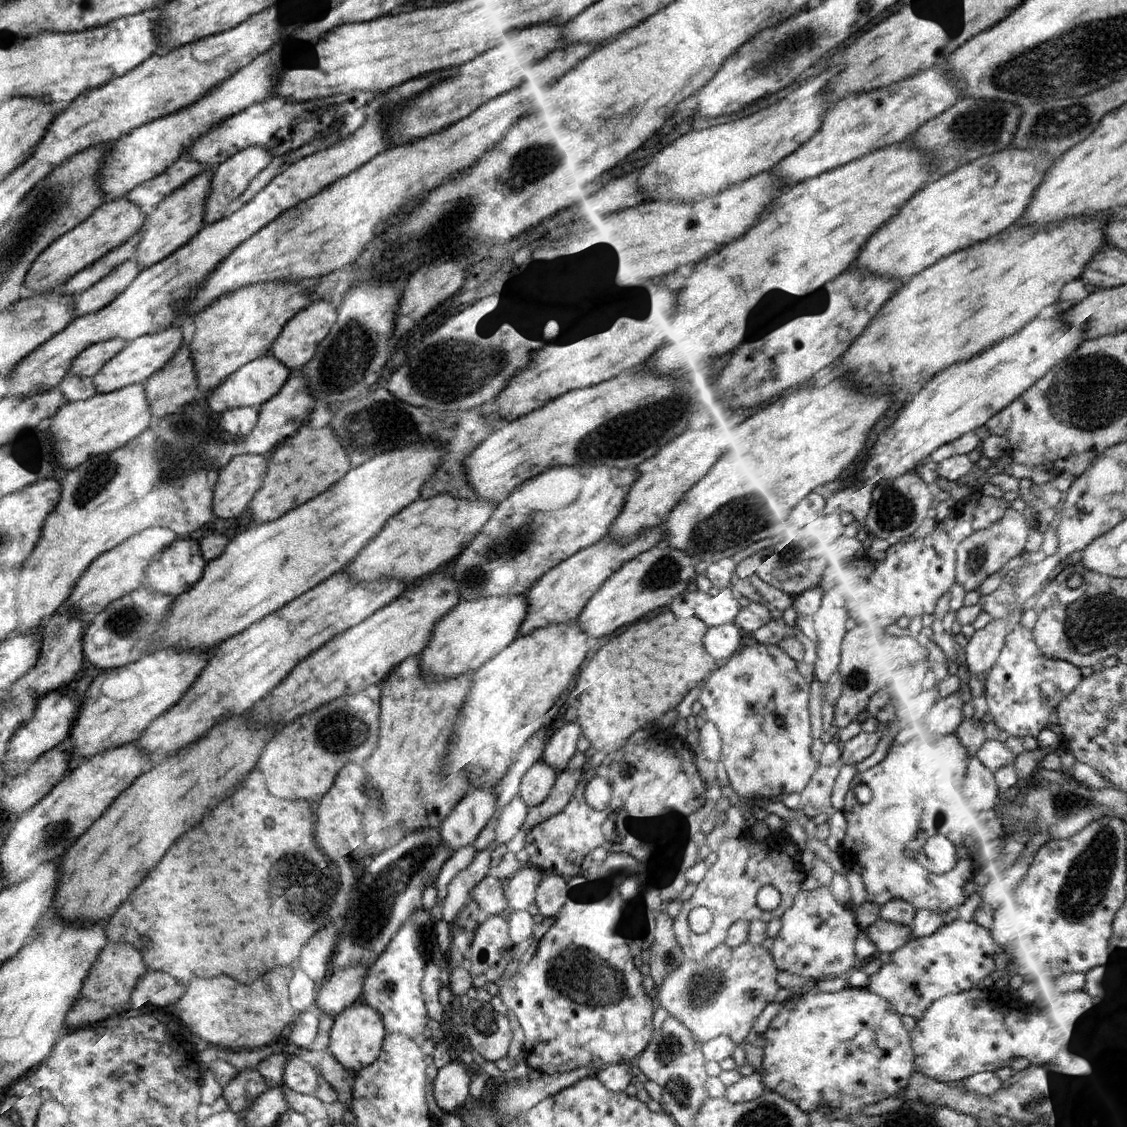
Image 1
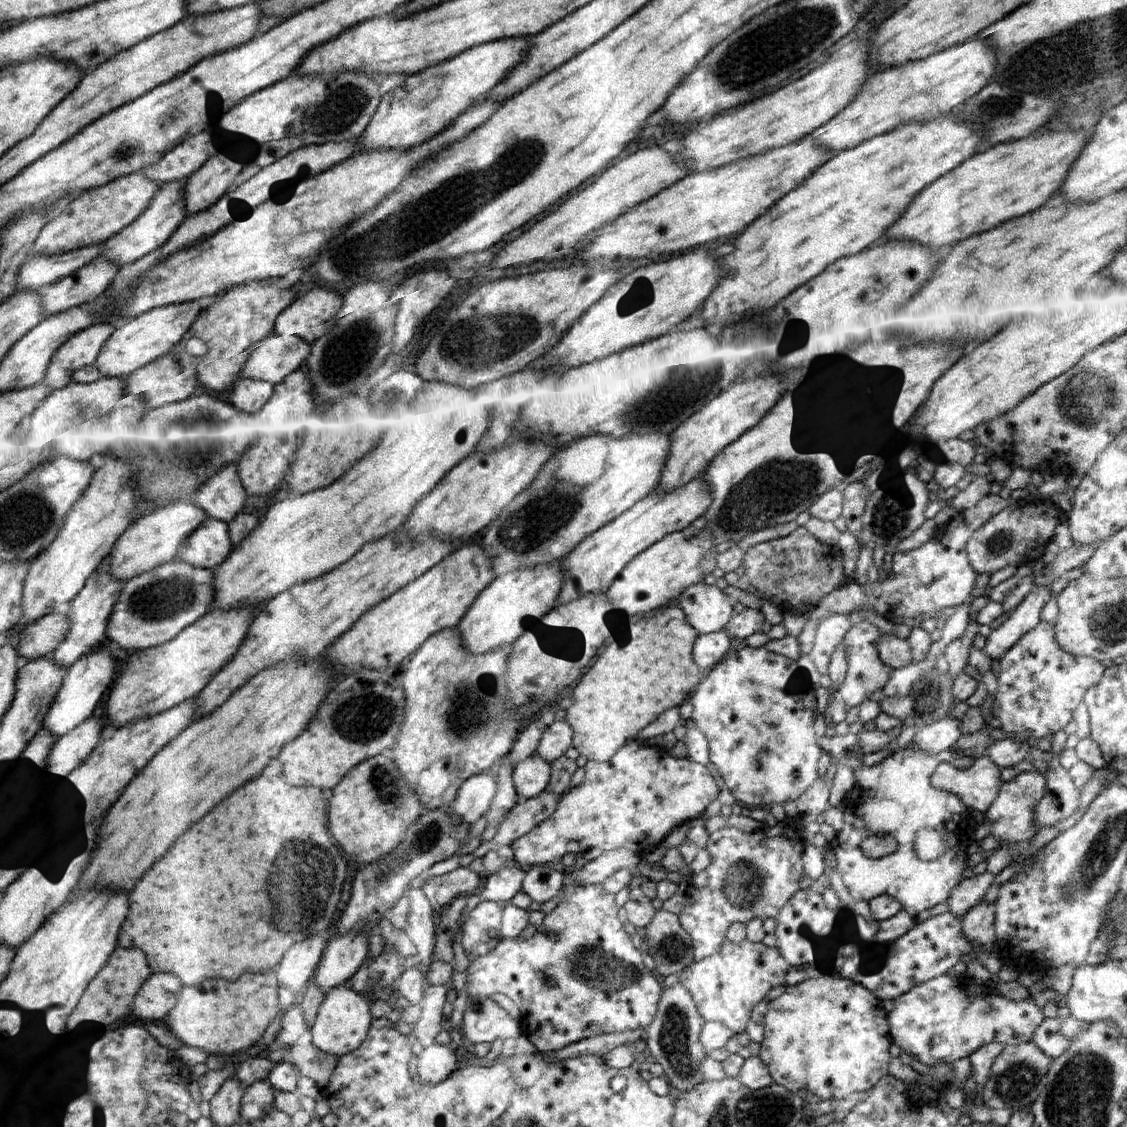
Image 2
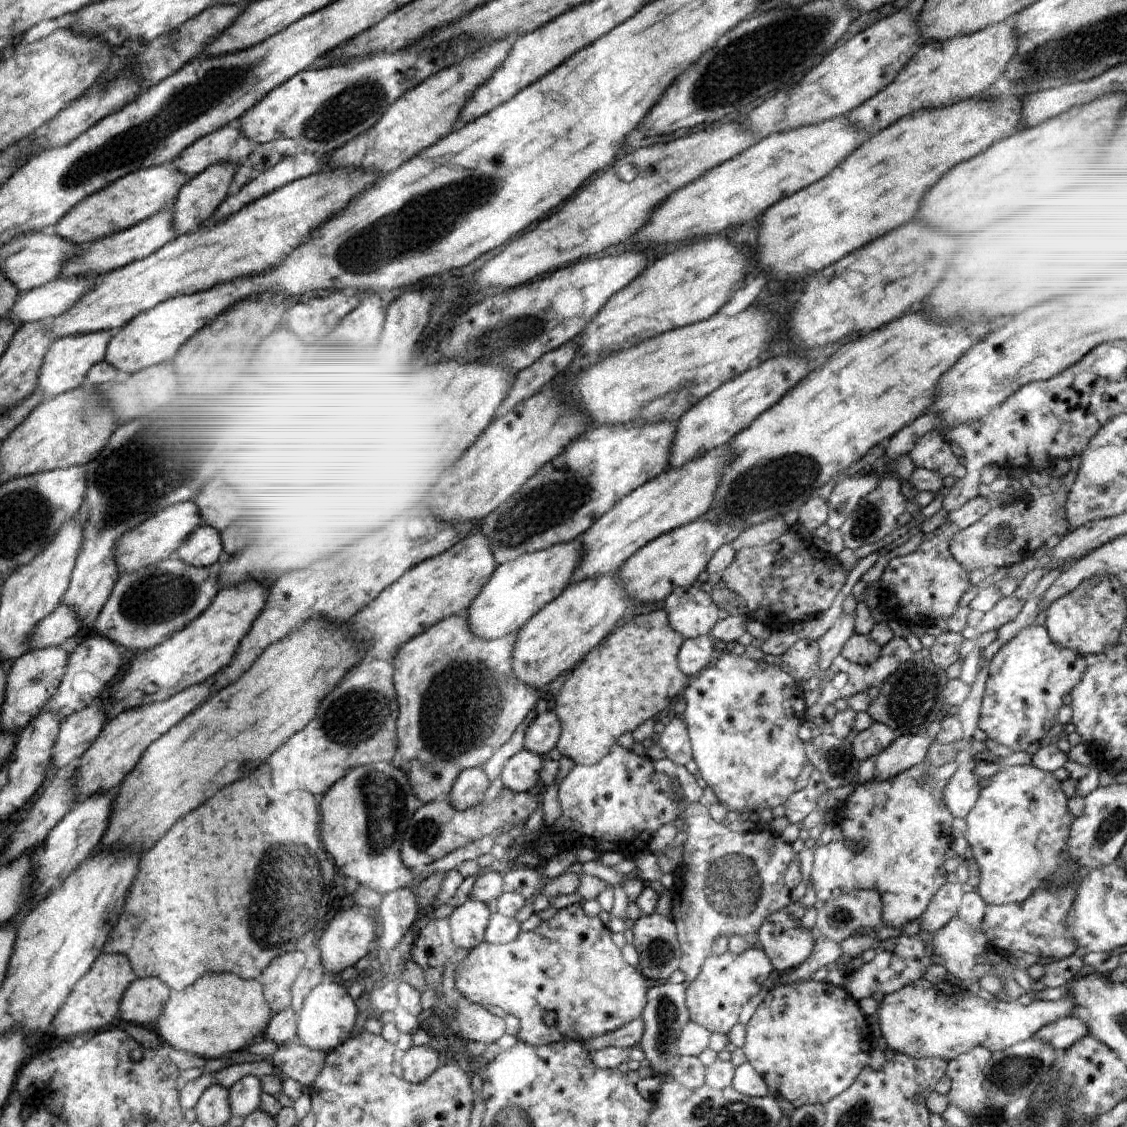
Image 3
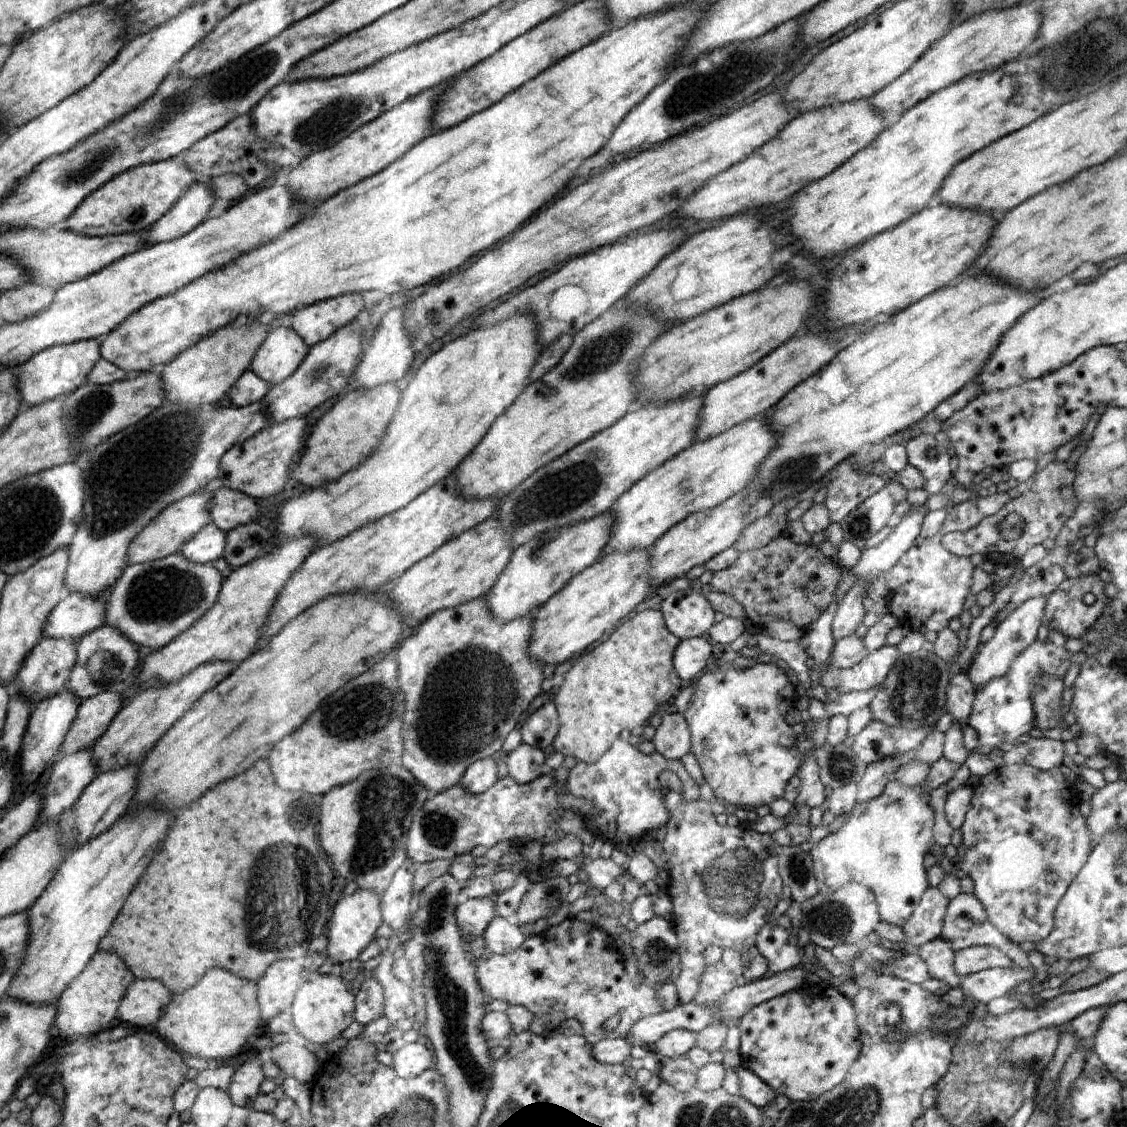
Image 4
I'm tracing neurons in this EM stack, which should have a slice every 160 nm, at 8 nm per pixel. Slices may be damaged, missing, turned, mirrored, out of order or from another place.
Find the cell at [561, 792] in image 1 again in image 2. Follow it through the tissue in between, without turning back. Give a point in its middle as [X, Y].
[526, 816]

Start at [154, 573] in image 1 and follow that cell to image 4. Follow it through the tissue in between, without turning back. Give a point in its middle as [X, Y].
[209, 545]

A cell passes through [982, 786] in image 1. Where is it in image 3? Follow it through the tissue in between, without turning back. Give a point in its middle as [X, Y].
[962, 793]

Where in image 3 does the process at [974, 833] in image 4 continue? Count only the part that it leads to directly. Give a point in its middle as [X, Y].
[1020, 827]

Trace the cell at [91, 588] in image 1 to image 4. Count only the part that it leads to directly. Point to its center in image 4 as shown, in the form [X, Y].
[176, 526]

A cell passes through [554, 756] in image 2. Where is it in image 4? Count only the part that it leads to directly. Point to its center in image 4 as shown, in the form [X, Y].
[542, 728]

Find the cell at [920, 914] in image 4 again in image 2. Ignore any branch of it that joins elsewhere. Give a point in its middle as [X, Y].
[968, 893]

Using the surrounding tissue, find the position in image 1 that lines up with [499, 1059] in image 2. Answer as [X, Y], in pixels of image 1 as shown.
[506, 1076]

